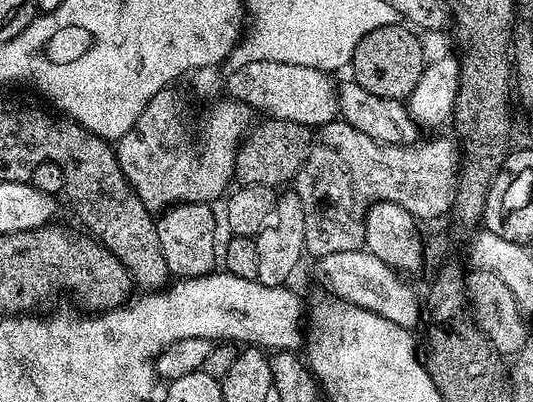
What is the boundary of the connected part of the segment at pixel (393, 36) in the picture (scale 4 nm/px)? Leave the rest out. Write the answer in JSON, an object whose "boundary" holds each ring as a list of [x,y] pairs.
{"boundary":[[[401,25],[376,28],[376,32],[368,32],[368,36],[356,44],[352,63],[353,81],[358,82],[360,88],[368,88],[368,92],[375,96],[409,99],[416,84],[420,84],[420,76],[426,71],[428,60],[421,52],[419,35],[413,29]]]}

